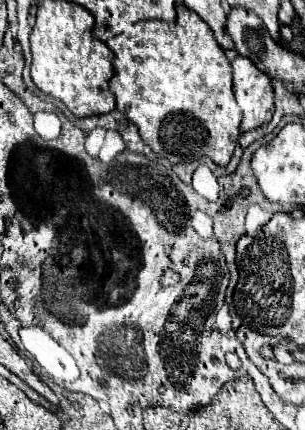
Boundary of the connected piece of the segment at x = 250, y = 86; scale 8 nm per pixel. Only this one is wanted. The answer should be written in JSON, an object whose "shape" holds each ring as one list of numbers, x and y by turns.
{"shape":[[246,58,232,60,234,96,242,110,242,132,250,132,268,124,274,114,274,94,270,78,254,68]]}

